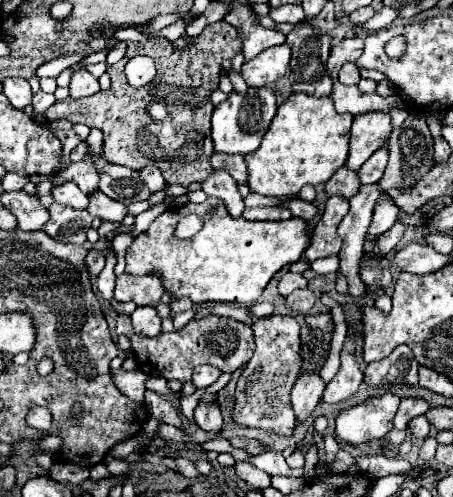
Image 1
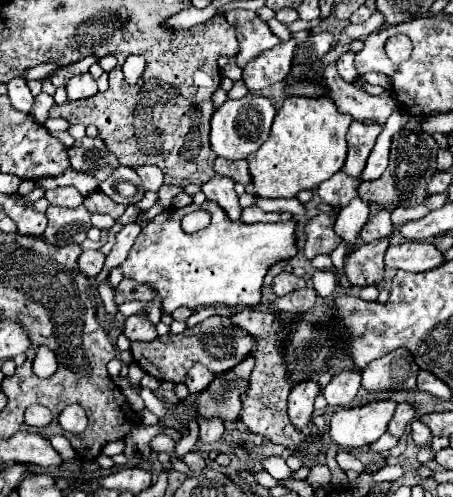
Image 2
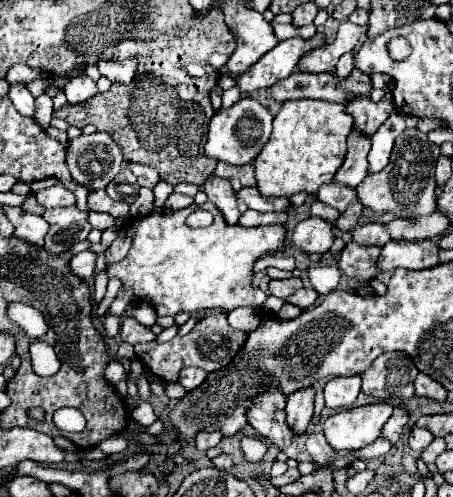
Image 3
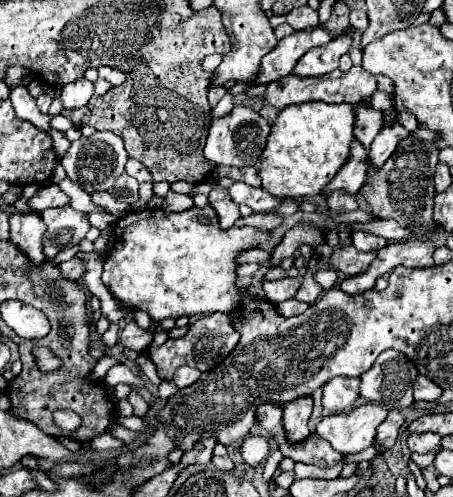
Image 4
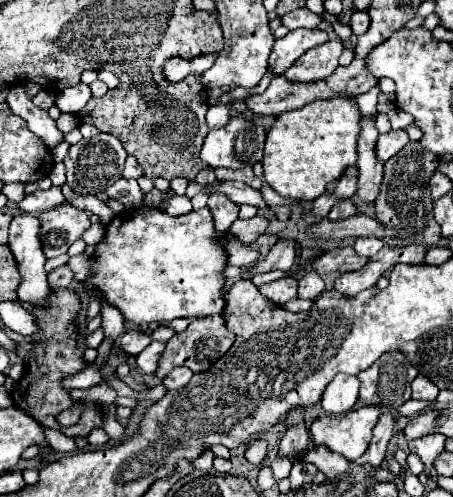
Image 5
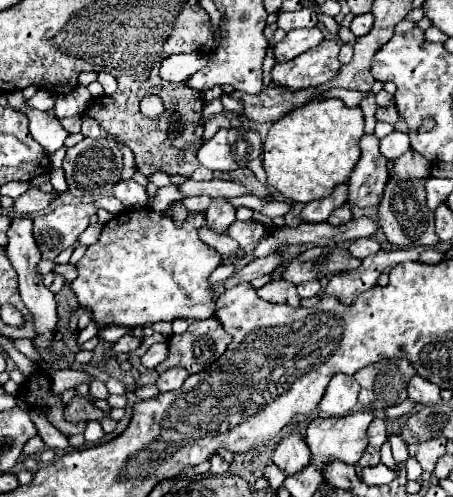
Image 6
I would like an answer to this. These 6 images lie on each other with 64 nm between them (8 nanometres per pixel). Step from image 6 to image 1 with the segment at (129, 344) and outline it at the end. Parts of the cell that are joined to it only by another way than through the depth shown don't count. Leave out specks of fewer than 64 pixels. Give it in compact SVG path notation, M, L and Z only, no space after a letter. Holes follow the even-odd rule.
M138 306L132 312L132 326L138 334L152 338L162 332L162 318L158 316L158 310L154 306Z

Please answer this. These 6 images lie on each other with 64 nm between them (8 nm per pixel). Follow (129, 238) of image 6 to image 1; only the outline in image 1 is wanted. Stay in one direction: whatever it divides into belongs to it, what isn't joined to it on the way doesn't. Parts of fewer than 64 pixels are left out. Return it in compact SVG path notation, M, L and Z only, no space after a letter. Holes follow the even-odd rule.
M208 198L202 204L186 204L160 214L146 232L138 234L126 252L126 272L144 276L148 272L160 272L168 292L174 300L180 296L200 302L238 302L254 304L264 292L266 284L284 266L298 262L304 250L310 246L308 222L302 218L290 218L280 222L250 222L246 218L232 218L220 198ZM210 206L216 206L216 214L208 214ZM198 214L204 224L202 230L188 238L178 240L174 236L176 224L182 216Z

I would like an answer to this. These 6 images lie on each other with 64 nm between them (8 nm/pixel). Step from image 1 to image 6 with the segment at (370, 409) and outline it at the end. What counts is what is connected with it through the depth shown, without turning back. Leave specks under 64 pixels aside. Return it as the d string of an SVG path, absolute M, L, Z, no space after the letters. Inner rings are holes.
M360 410L360 412L352 412L344 418L314 418L308 424L306 430L306 442L310 446L312 452L312 462L316 464L316 468L324 468L324 464L332 458L344 460L346 464L358 464L364 448L368 446L368 438L366 438L366 430L368 424L374 420L374 412L372 410Z

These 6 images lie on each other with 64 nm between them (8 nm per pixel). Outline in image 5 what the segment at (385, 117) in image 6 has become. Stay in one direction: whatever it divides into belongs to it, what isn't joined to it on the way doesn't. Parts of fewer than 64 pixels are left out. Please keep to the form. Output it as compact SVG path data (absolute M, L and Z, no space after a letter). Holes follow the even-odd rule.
M395 108L389 111L387 115L392 129L405 129L413 125L413 116L403 110Z

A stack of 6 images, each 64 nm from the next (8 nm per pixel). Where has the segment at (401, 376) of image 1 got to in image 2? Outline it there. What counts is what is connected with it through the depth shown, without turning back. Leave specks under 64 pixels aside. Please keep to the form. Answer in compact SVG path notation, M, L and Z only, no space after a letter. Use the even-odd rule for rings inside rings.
M398 348L362 370L362 386L366 390L416 390L418 364L412 360L408 348Z

